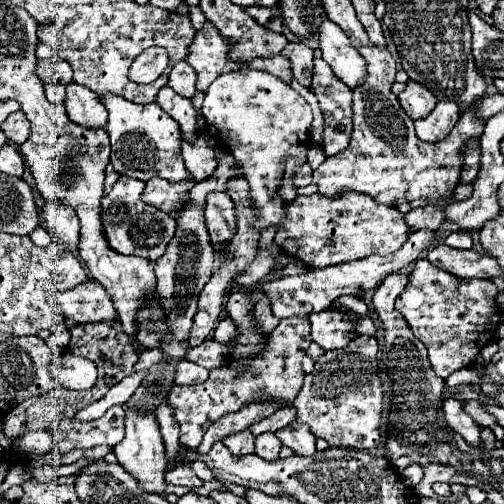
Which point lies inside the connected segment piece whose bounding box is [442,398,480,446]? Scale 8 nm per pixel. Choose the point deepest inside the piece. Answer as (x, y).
(458, 420)

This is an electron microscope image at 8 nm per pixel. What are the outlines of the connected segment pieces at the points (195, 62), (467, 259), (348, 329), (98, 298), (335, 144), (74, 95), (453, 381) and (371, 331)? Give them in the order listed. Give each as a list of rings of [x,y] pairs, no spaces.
[[[204,22],[202,30],[196,32],[186,54],[186,62],[198,74],[196,84],[198,90],[204,92],[216,80],[216,76],[232,72],[238,66],[242,66],[230,58],[230,50],[232,42],[220,36],[220,32],[216,30],[216,26],[212,26],[212,22]]]
[[[436,244],[426,252],[426,258],[436,266],[460,278],[494,278],[500,276],[496,260],[476,250],[458,250],[446,244]]]
[[[324,310],[320,314],[312,314],[312,340],[322,346],[326,352],[344,348],[352,336],[352,322],[338,310]]]
[[[94,280],[84,282],[68,292],[62,292],[58,296],[58,304],[64,312],[64,318],[72,320],[76,324],[104,322],[104,320],[118,318],[118,312],[112,304],[112,298]]]
[[[314,60],[312,92],[316,94],[324,114],[324,152],[338,154],[350,144],[352,134],[352,90],[336,78],[332,68],[322,60]]]
[[[76,82],[66,84],[64,108],[72,118],[72,122],[78,122],[82,126],[92,126],[92,128],[106,126],[108,110],[100,102],[100,98],[82,84],[76,84]]]
[[[472,366],[468,368],[460,368],[460,372],[454,372],[446,378],[448,386],[458,386],[458,384],[478,384],[480,376],[476,374],[476,370]]]
[[[362,317],[358,320],[356,333],[358,335],[375,336],[377,332],[374,321],[369,317]]]

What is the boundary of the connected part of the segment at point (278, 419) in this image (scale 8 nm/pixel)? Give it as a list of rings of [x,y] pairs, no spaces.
[[[280,408],[280,410],[276,410],[272,416],[268,416],[268,418],[260,420],[260,422],[252,424],[252,426],[250,426],[250,432],[252,432],[254,436],[258,436],[258,434],[262,434],[262,432],[276,432],[276,430],[288,426],[288,422],[292,422],[294,414],[296,414],[294,408],[292,408],[292,410]]]

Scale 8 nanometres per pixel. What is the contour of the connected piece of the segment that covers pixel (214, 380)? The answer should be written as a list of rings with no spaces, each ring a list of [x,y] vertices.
[[[288,318],[280,322],[272,334],[268,334],[266,348],[258,356],[252,356],[250,362],[228,360],[226,366],[210,370],[208,380],[202,384],[174,386],[168,394],[168,400],[174,406],[176,422],[180,422],[180,442],[194,450],[212,422],[230,412],[238,412],[246,404],[270,400],[282,406],[292,406],[298,392],[302,390],[304,372],[300,362],[306,356],[308,346],[310,322],[300,322],[300,318]]]

